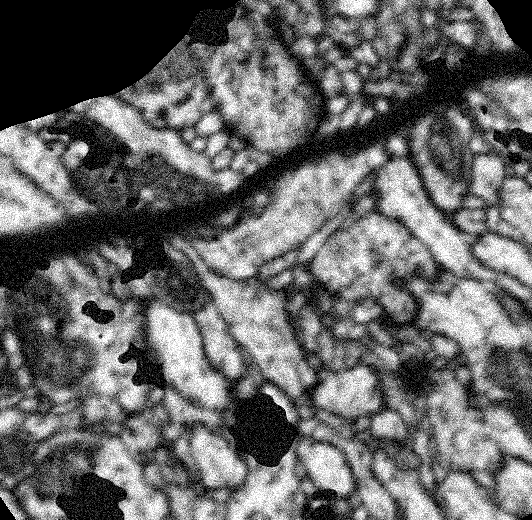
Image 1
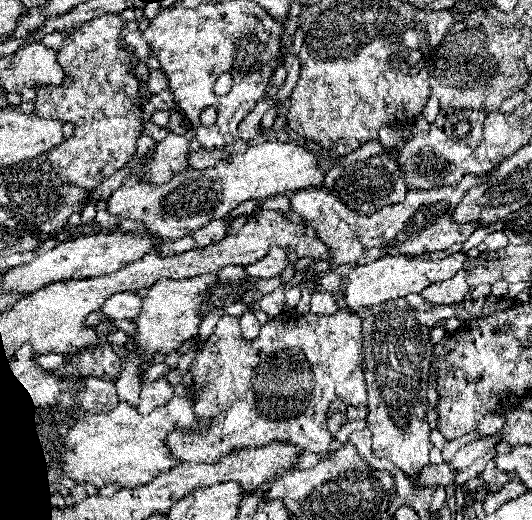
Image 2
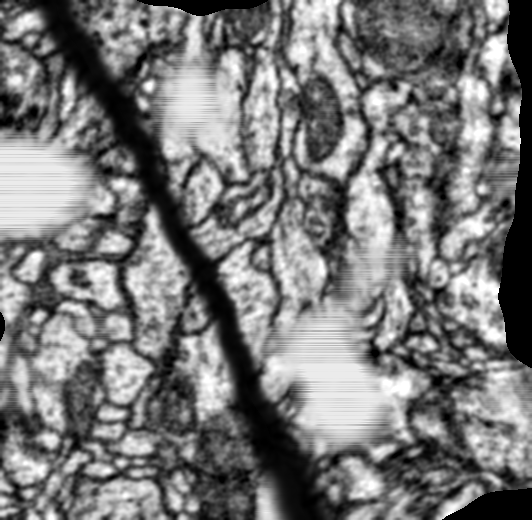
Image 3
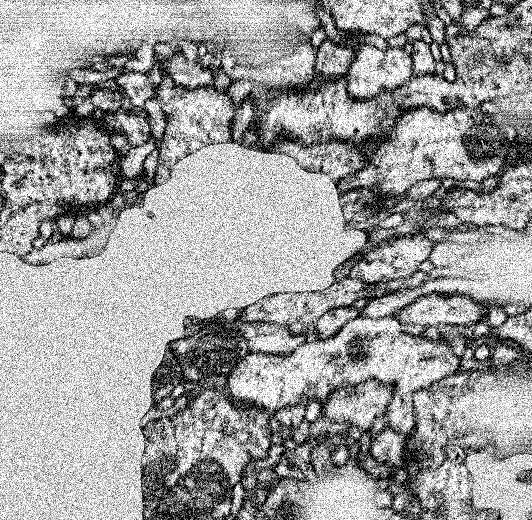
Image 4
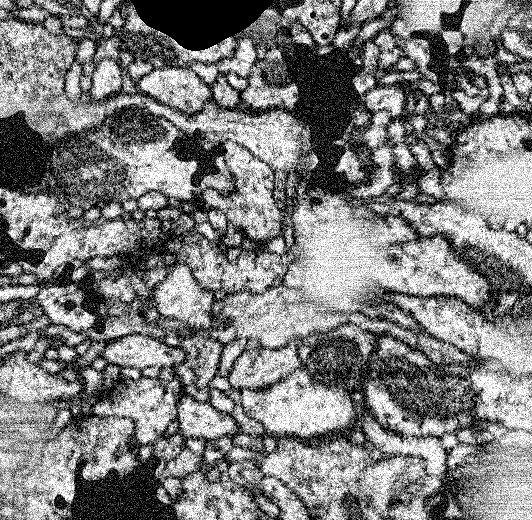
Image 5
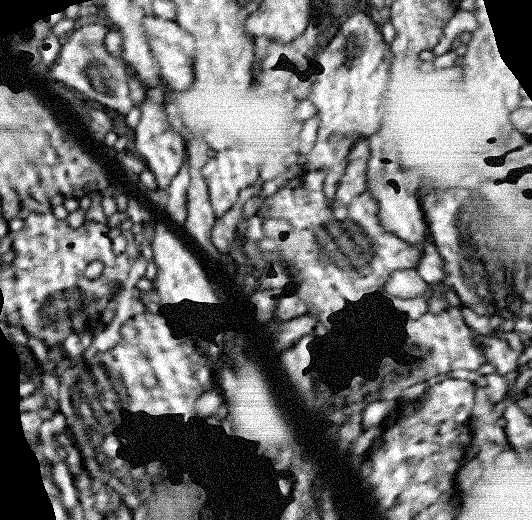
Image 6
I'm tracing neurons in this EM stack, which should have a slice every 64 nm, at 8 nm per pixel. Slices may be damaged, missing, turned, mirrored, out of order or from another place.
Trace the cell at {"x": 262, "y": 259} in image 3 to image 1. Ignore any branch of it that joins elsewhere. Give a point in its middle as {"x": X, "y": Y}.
{"x": 286, "y": 260}

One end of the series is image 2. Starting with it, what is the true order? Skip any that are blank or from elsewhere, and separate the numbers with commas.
2, 6, 4, 1, 5, 3

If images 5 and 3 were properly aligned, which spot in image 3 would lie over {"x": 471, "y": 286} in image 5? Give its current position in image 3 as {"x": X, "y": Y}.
{"x": 229, "y": 97}

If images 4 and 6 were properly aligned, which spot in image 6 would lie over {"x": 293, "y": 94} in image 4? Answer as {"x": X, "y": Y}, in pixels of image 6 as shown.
{"x": 426, "y": 231}

